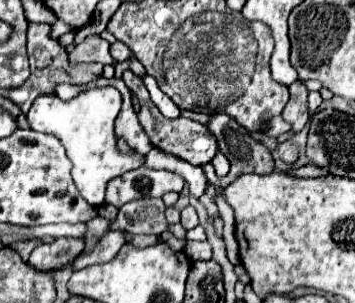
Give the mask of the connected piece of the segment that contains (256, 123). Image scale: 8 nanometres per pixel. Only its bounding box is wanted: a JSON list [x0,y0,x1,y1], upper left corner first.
[224,22,288,132]

